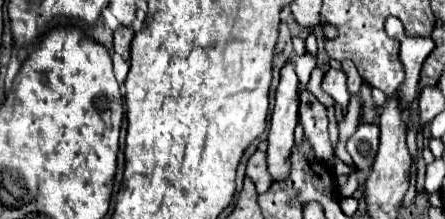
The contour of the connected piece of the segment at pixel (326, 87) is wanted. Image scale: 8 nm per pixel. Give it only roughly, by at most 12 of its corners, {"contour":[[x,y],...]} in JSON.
{"contour":[[328,70],[322,80],[322,90],[342,108],[348,106],[350,94],[346,74]]}

